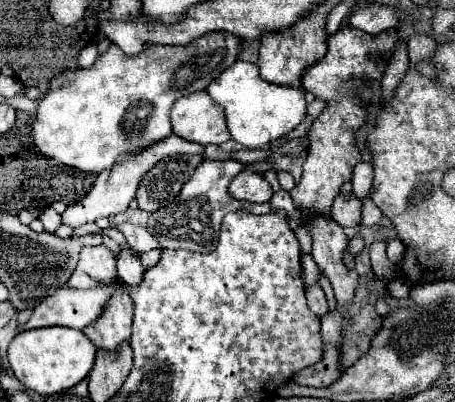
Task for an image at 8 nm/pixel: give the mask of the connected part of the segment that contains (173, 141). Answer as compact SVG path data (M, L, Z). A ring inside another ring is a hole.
M169 135L153 145L149 145L147 149L143 149L141 153L135 153L135 155L123 155L119 157L113 167L109 171L101 171L97 175L97 181L93 185L93 189L87 193L87 197L75 205L69 205L65 209L65 213L61 215L63 217L63 223L65 225L71 225L71 227L79 227L83 223L89 223L89 221L95 221L99 217L109 217L109 215L117 215L117 213L123 213L127 211L129 207L129 201L135 197L135 191L137 191L137 185L141 181L141 177L157 163L161 161L163 157L167 155L173 155L173 153L199 153L203 155L205 153L205 147L199 145L199 143L191 143L191 141L185 141L177 135Z

